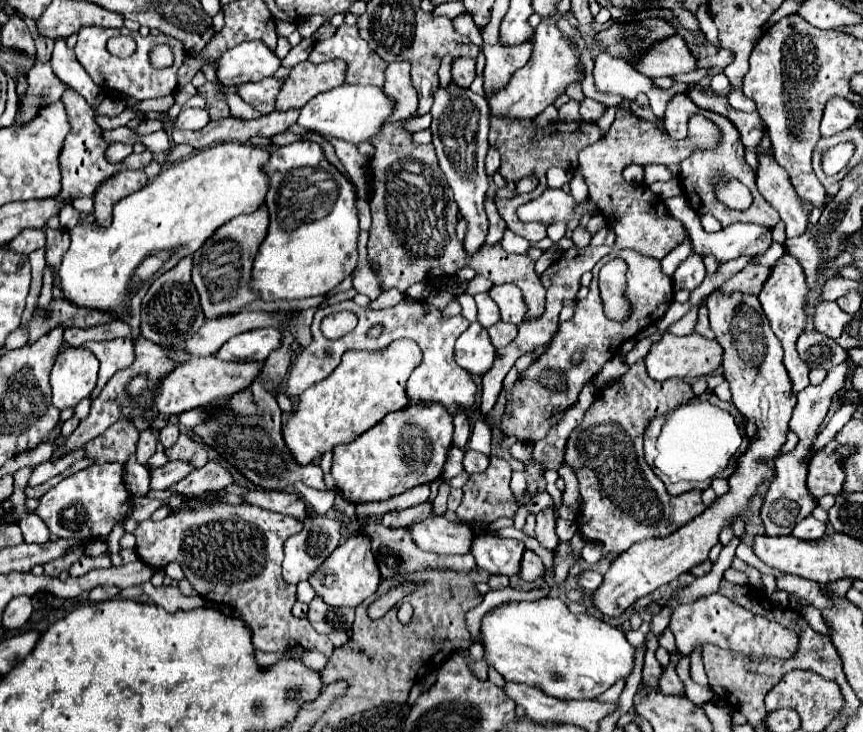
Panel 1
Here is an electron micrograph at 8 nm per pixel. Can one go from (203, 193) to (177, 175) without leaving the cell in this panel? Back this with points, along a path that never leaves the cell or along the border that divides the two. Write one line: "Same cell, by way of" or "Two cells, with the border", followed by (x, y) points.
Same cell, by way of (190, 183)

